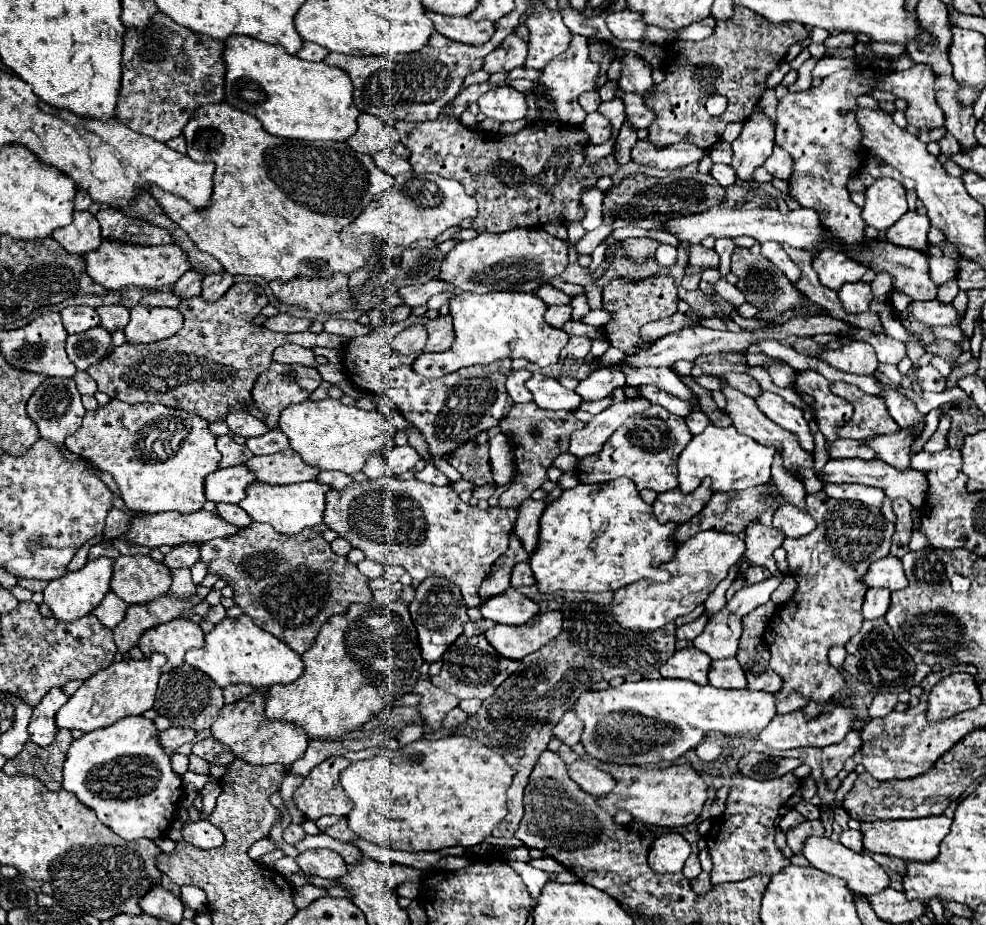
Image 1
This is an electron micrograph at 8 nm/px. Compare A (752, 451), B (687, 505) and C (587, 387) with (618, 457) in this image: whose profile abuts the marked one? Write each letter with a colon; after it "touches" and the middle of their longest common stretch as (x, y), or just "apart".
A: touches (676, 461)
B: touches (666, 491)
C: apart

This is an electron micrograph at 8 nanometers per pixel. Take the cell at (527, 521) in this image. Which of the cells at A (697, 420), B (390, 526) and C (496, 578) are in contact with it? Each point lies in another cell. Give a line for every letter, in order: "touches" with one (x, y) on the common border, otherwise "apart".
A: apart
B: touches (515, 519)
C: touches (521, 542)

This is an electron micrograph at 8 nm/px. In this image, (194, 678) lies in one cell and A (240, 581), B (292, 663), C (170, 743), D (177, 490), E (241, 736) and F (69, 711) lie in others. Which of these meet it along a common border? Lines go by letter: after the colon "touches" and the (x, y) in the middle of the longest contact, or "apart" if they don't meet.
A: apart
B: touches (204, 673)
C: touches (185, 727)
D: apart
E: touches (217, 716)
F: touches (155, 690)

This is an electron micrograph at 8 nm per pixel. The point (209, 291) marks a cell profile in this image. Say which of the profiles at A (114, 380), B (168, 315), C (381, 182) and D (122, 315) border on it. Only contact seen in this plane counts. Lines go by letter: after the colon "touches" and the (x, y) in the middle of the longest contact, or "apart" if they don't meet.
A: touches (218, 297)
B: apart
C: touches (229, 273)
D: apart

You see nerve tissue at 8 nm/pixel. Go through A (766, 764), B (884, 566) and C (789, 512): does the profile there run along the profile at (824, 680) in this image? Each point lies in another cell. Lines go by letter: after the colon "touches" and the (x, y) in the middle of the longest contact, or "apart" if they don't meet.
A: apart
B: touches (867, 570)
C: touches (810, 531)

